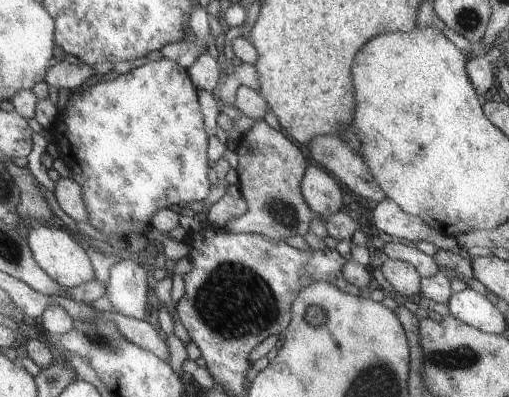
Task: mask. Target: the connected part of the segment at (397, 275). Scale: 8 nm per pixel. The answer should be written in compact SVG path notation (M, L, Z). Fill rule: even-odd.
M387 259L381 267L383 277L391 284L397 297L416 299L420 291L420 280L417 269L411 263L402 260Z

